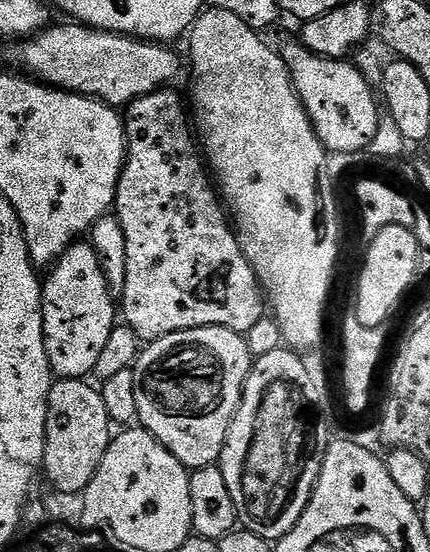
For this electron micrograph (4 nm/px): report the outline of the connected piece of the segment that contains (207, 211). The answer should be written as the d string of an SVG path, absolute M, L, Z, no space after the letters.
M174 89L148 93L124 109L126 164L112 208L124 229L124 249L128 251L120 315L126 318L125 326L131 327L146 345L172 333L201 327L223 327L245 333L264 318L264 295L258 279L240 249L223 200L204 166L187 108L186 111L182 108L181 97L170 90Z

